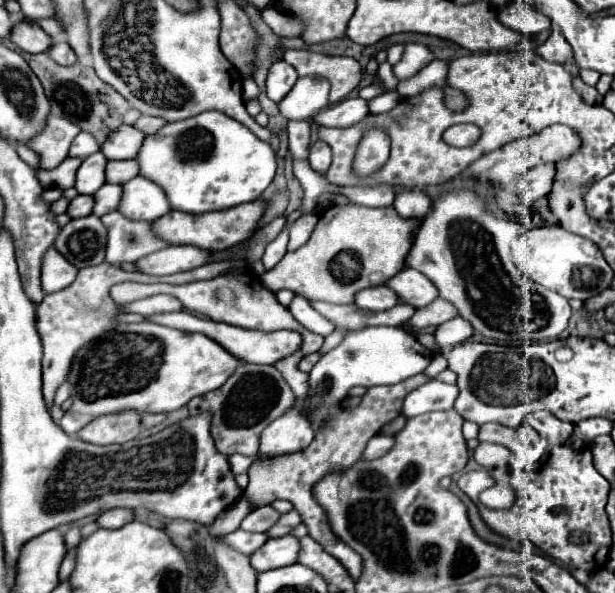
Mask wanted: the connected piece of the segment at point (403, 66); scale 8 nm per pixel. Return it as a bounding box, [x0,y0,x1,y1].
[392,42,434,80]

